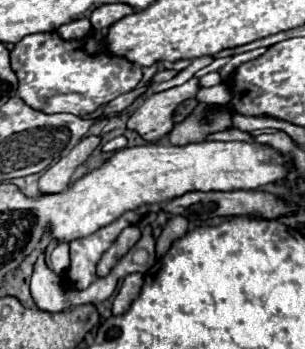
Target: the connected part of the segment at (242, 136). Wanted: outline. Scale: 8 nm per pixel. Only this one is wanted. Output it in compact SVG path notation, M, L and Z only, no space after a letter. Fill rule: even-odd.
M229 128L229 130L225 130L225 132L211 134L209 140L243 140L243 142L247 142L247 140L253 140L253 136L247 134L247 132L241 132L241 130L237 130L237 128Z

